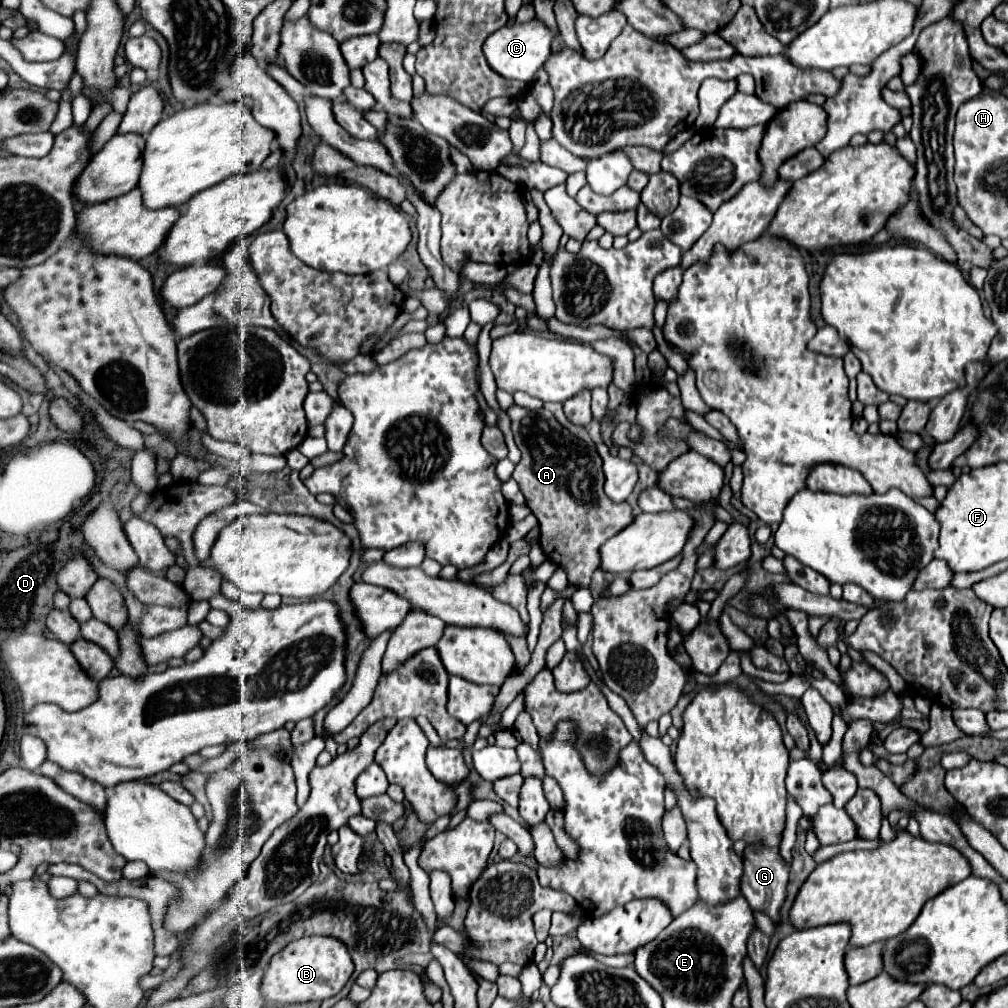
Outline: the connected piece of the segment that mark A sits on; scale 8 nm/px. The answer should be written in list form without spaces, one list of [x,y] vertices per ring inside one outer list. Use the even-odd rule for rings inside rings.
[[[513,404],[507,410],[507,416],[511,418],[511,430],[515,434],[515,444],[521,450],[521,462],[517,464],[513,478],[519,482],[521,492],[527,498],[527,504],[531,512],[539,520],[539,546],[551,558],[557,566],[561,566],[567,572],[569,586],[575,588],[587,588],[591,574],[599,568],[599,546],[611,538],[615,532],[625,528],[633,522],[633,512],[627,502],[615,504],[609,500],[609,496],[603,492],[605,474],[601,470],[601,456],[597,454],[595,444],[579,442],[573,438],[557,420],[555,416],[541,408],[541,410],[527,410],[517,404]]]

